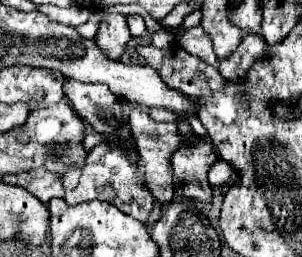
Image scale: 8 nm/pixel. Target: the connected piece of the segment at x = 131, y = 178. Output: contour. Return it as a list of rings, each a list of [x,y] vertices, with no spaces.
[[[102,142],[90,150],[84,172],[80,176],[80,184],[71,193],[68,192],[64,196],[64,200],[70,206],[96,200],[96,198],[112,202],[118,210],[126,212],[128,216],[132,216],[144,224],[148,222],[150,212],[154,210],[154,202],[156,202],[154,196],[148,192],[148,188],[142,184],[142,178],[138,176],[138,170],[134,168],[132,160],[128,158],[128,152],[124,152],[122,146],[108,144],[108,142]]]

